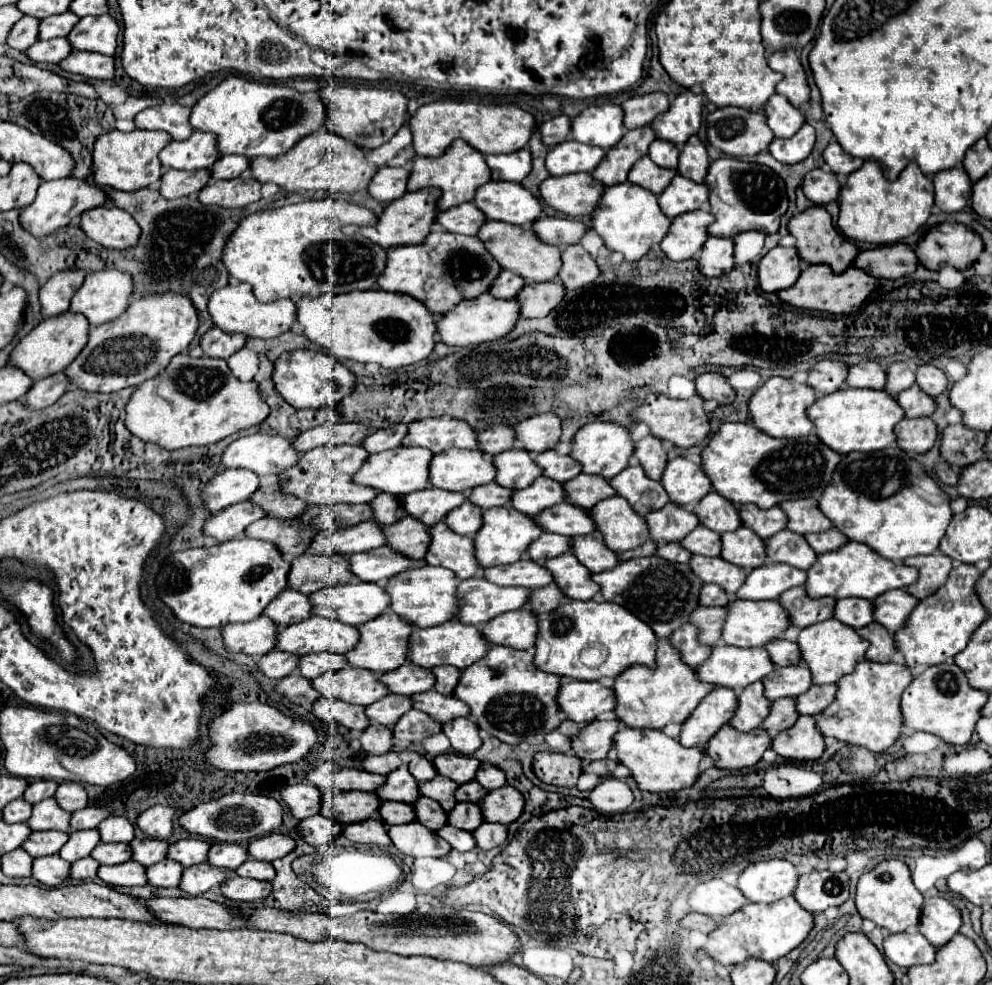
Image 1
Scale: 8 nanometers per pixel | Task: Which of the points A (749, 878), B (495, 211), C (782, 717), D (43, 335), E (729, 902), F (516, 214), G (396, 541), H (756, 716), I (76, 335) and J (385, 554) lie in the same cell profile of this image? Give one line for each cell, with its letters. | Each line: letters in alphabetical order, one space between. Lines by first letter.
A
B F
C
D I
E
G
H
J

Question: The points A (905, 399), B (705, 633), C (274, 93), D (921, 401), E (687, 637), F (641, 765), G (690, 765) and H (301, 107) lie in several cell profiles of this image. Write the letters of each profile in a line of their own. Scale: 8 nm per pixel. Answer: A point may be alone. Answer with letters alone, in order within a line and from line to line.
A D
B
C H
E
F G

